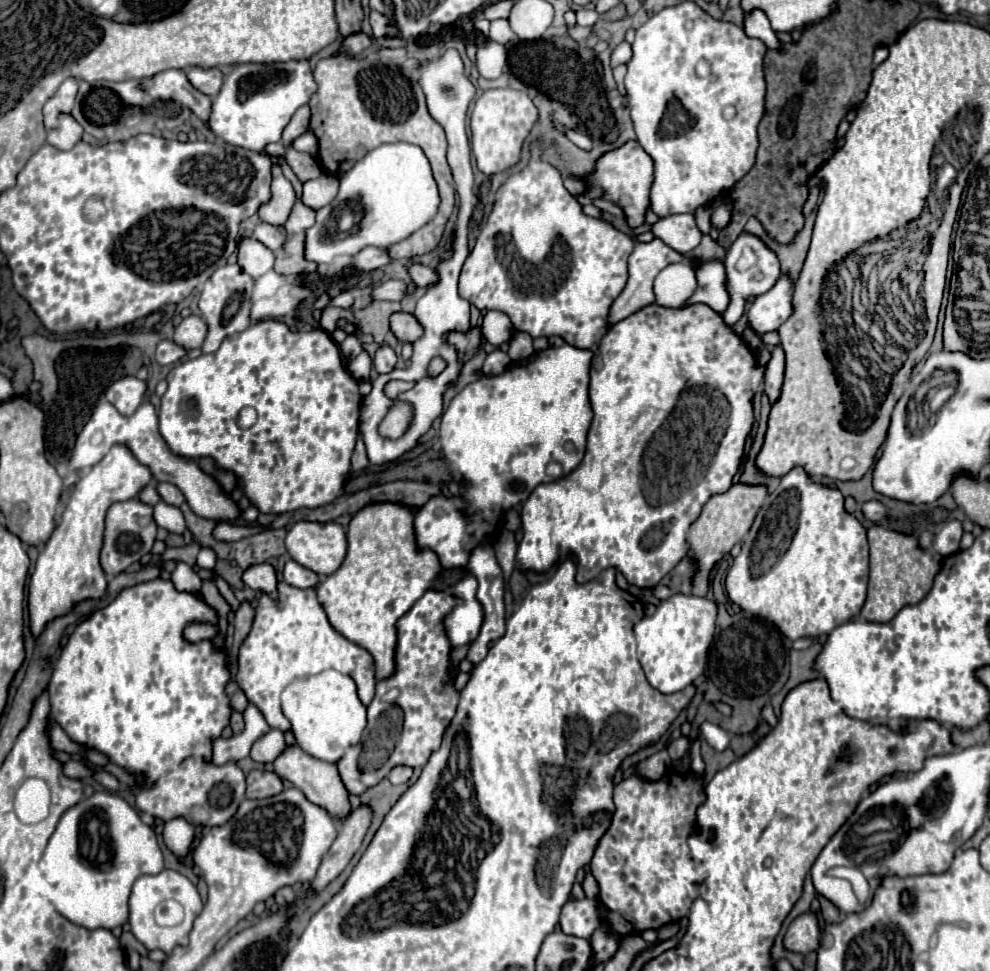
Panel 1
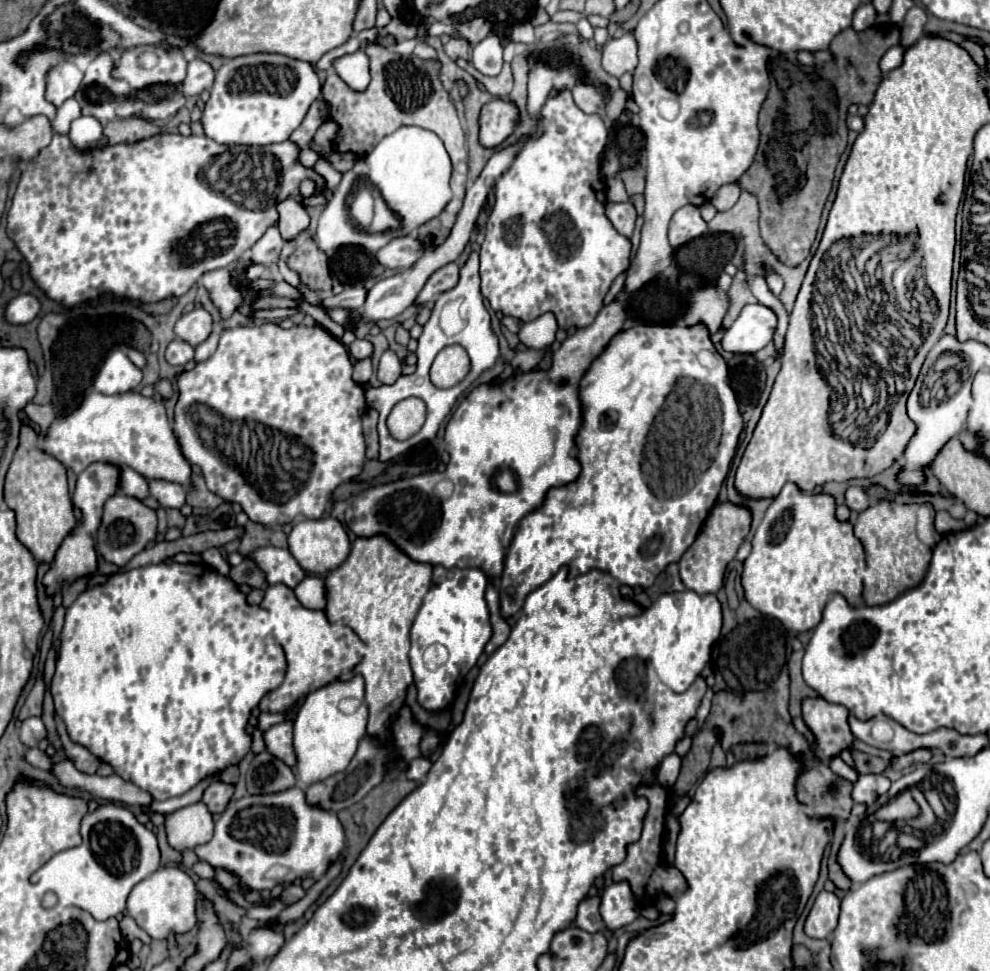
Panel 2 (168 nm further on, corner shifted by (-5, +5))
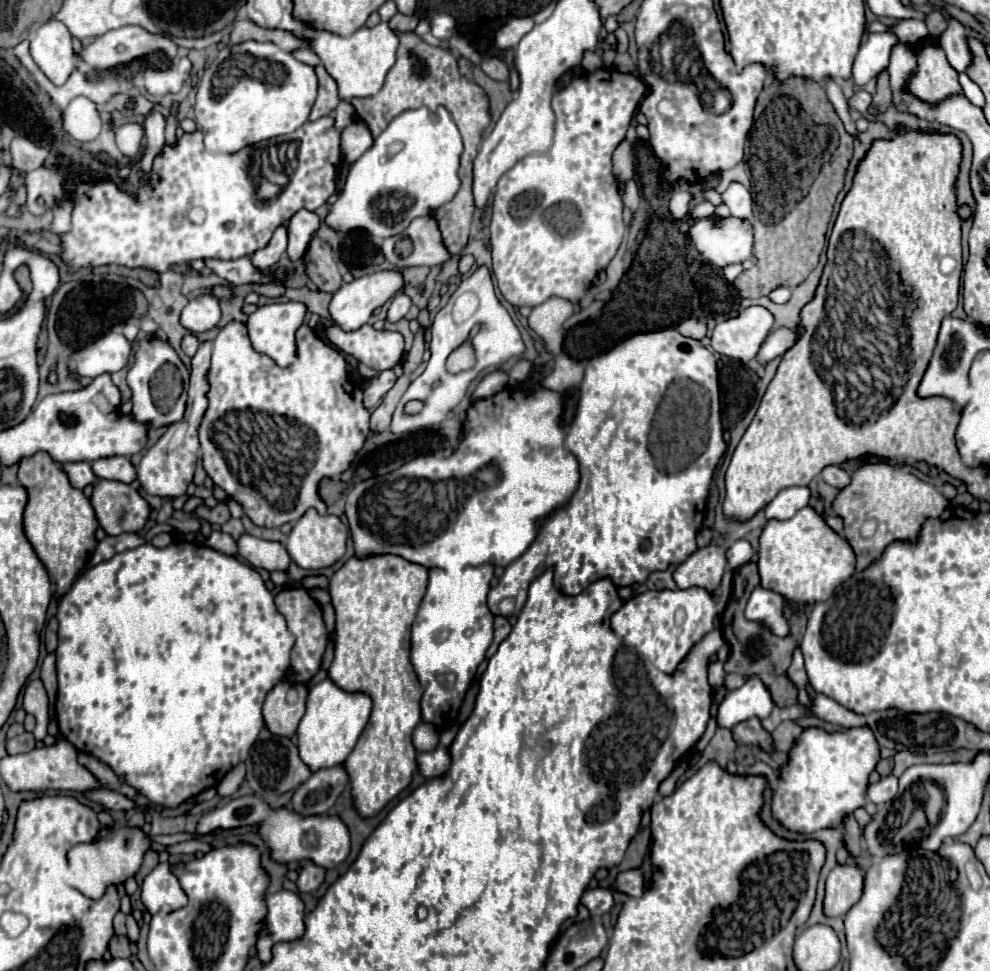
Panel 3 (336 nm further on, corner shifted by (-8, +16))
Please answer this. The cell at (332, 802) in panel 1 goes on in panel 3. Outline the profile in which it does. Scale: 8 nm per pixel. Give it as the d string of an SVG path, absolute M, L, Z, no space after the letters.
M284 680L276 684L268 692L264 710L262 710L266 728L276 736L292 738L296 734L300 718L304 716L306 696L308 696L308 690L302 684L292 686Z

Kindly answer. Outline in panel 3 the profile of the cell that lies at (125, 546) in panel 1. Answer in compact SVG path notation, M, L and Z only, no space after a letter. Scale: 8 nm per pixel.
M98 480L94 484L92 506L98 524L108 536L140 532L150 518L150 504L130 484Z

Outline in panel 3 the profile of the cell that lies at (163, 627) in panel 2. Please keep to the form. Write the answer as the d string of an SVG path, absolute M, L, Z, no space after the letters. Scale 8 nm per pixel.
M172 542L166 548L156 548L152 544L138 546L116 554L110 560L100 562L98 566L86 570L72 588L62 596L58 614L58 648L56 648L56 670L58 670L58 700L56 716L60 734L70 740L80 752L98 756L104 764L114 768L116 776L126 784L136 788L142 796L152 800L158 806L174 808L186 798L196 796L204 788L216 786L224 774L236 764L244 762L254 740L264 728L262 704L266 694L282 680L290 666L290 652L294 646L294 636L286 628L284 616L274 606L274 596L264 586L260 574L240 562L234 556L216 552L200 542Z

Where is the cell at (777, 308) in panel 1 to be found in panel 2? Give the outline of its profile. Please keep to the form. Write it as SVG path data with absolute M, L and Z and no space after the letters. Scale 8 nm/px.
M745 305L739 317L725 329L721 347L733 355L755 355L773 341L777 317L765 305Z

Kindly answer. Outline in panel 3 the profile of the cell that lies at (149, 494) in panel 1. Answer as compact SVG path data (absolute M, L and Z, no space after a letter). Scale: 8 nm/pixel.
M112 456L112 458L96 460L92 464L92 470L98 478L118 480L118 482L126 482L126 484L132 484L138 478L136 476L136 466L126 456Z

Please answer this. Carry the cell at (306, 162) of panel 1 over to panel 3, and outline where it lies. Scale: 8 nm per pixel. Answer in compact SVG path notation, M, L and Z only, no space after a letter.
M322 64L316 66L316 76L318 76L318 96L312 106L310 120L318 120L322 116L328 116L336 108L336 104L340 102L336 80L326 72L326 68Z

